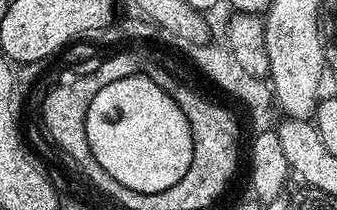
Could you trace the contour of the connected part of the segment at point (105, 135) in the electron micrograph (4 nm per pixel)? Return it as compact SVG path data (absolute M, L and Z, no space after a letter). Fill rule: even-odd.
M141 72L107 84L107 88L102 88L95 100L91 100L91 108L87 108L87 144L91 144L95 160L99 160L119 184L127 184L136 194L163 192L171 188L171 184L179 184L191 168L193 141L186 116L171 96Z

